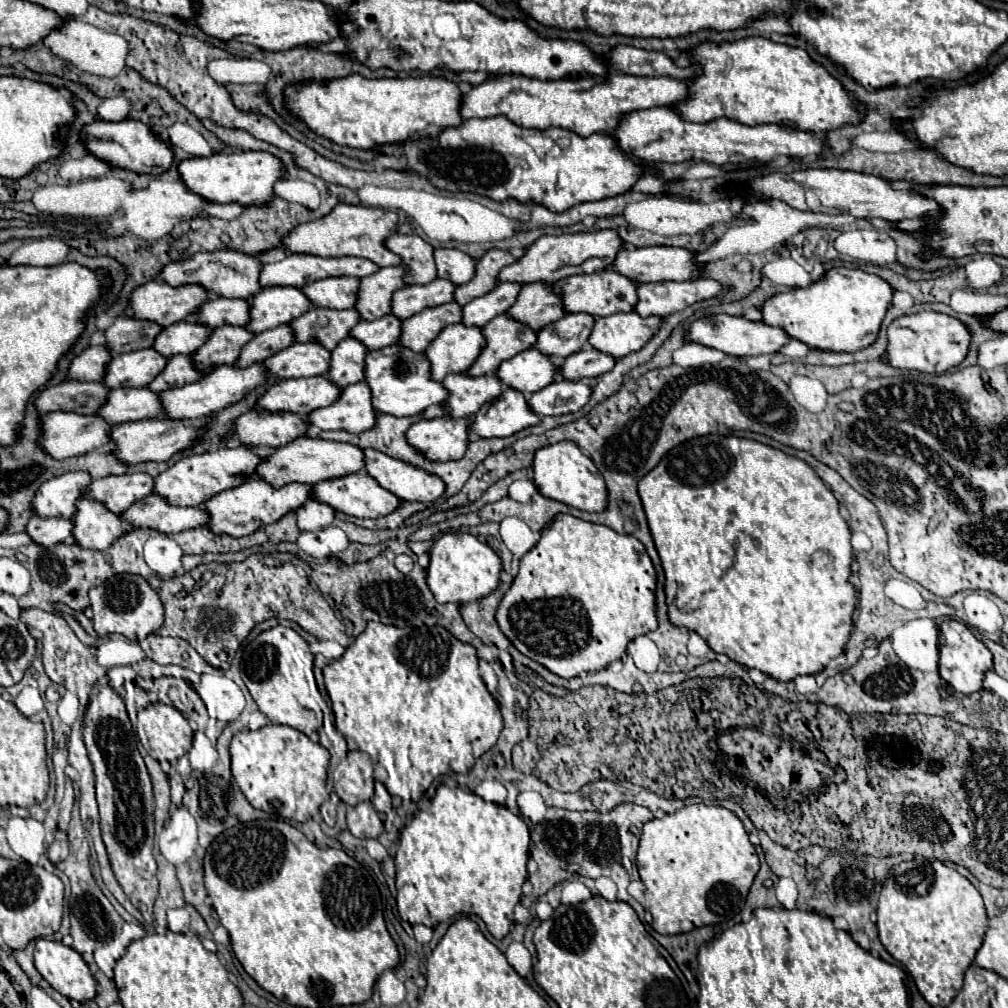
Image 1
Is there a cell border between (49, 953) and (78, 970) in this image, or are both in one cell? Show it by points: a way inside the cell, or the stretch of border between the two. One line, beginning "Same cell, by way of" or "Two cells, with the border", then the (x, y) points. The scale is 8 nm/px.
Same cell, by way of (62, 965)

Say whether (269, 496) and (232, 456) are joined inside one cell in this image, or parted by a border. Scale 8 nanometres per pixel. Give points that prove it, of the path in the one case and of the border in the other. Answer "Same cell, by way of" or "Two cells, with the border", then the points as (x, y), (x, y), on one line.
Two cells, with the border (202, 504), (221, 492), (227, 492), (228, 489), (236, 488), (238, 485), (243, 484), (246, 479), (254, 477)

